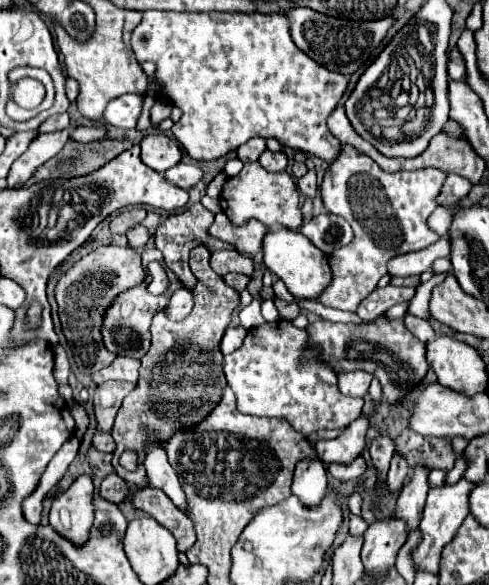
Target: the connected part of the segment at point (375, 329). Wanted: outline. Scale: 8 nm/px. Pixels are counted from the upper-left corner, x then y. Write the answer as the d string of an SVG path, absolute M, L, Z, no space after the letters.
M377 318L373 324L335 324L327 320L313 320L307 326L307 332L313 342L321 348L321 358L327 362L337 374L347 370L365 370L379 378L383 386L383 396L395 404L405 398L427 374L425 360L425 344L417 340L405 326L403 320L385 320Z

